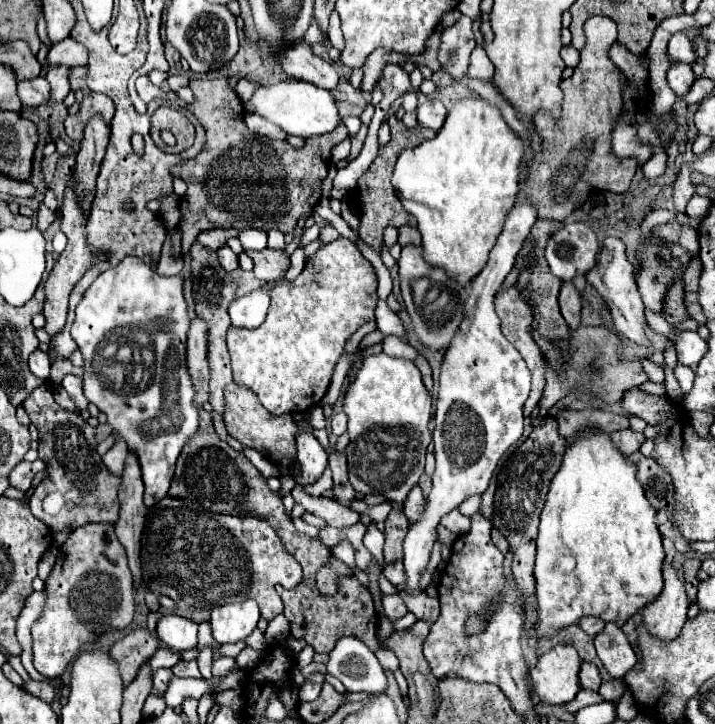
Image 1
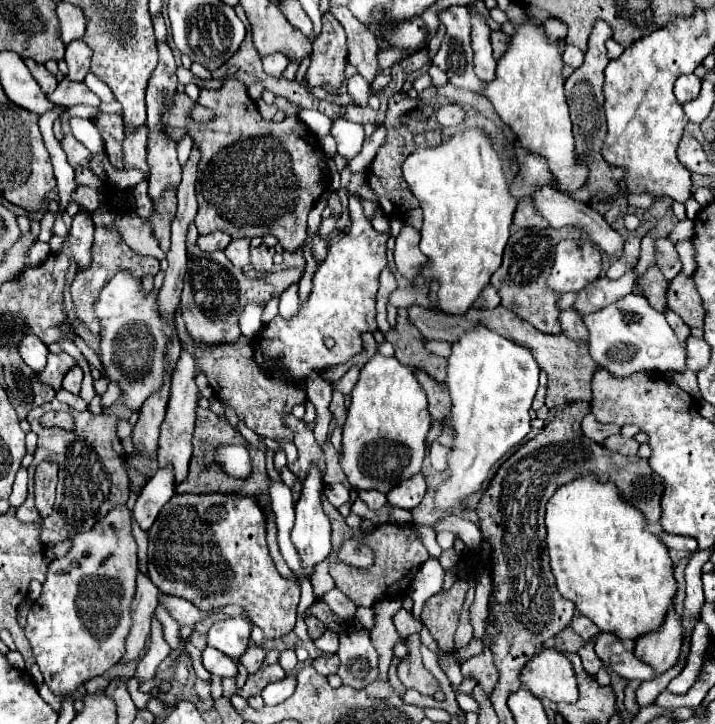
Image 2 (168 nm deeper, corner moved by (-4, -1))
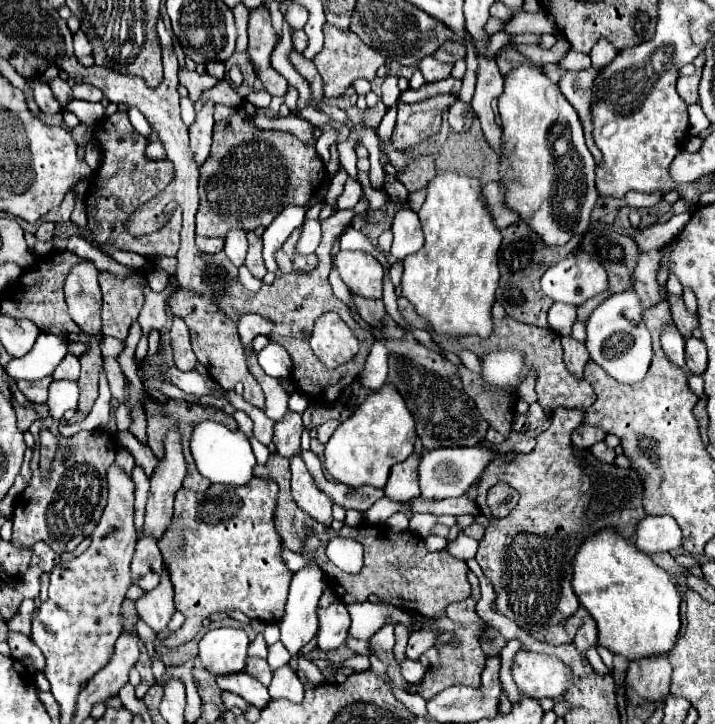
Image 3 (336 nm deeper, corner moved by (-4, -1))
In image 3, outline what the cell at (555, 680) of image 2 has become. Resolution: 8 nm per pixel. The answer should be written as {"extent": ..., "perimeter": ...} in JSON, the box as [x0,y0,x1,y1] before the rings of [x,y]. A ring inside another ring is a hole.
{"extent":[512,651,572,699],"perimeter":[[[534,651],[516,653],[512,677],[520,693],[534,699],[560,699],[572,687],[572,671],[558,657]]]}

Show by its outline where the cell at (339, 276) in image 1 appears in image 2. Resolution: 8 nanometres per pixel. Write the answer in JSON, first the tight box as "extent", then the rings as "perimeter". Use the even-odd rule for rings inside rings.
{"extent":[254,195,390,383],"perimeter":[[[350,195],[350,231],[338,239],[336,243],[330,245],[326,259],[320,263],[312,277],[312,293],[308,301],[300,307],[298,315],[290,319],[282,319],[280,315],[272,319],[256,337],[254,337],[254,361],[266,371],[266,375],[274,377],[274,359],[280,359],[284,371],[288,373],[286,377],[276,377],[280,383],[294,383],[294,381],[304,381],[310,371],[320,371],[322,367],[332,367],[350,361],[354,355],[362,351],[362,339],[360,335],[364,331],[376,331],[376,291],[378,291],[378,277],[380,271],[386,267],[386,241],[390,235],[378,233],[372,223],[368,221],[360,207],[360,197]]]}

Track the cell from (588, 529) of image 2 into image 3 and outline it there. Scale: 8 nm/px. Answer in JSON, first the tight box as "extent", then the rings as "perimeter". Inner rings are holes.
{"extent":[572,527,680,659],"perimeter":[[[604,527],[584,539],[572,559],[572,589],[598,625],[598,643],[626,659],[668,653],[680,629],[680,593],[672,577],[630,539]]]}

